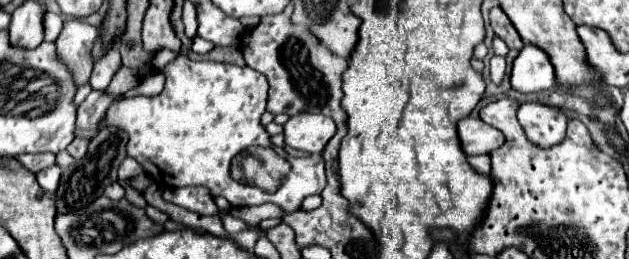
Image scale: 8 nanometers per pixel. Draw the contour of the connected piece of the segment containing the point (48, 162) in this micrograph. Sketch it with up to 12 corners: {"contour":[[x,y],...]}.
{"contour":[[54,153],[16,157],[26,169],[38,173],[56,165]]}

